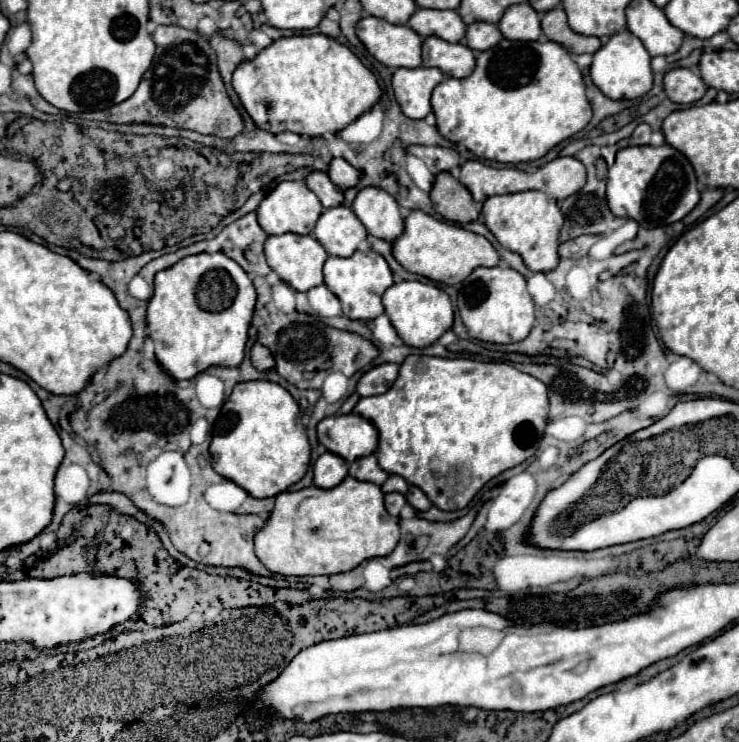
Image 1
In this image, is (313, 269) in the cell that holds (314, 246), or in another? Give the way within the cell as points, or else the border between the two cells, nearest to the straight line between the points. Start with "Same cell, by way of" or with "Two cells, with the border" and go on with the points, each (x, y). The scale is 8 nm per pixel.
Same cell, by way of (307, 257)

